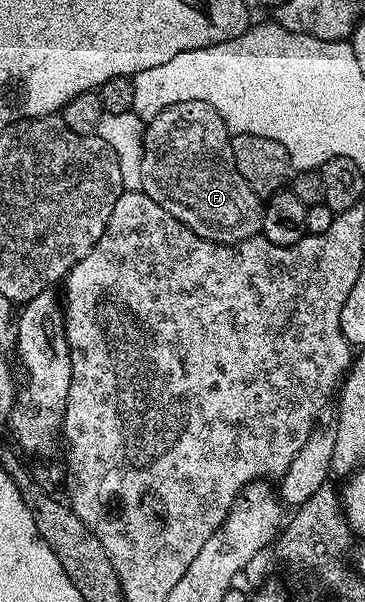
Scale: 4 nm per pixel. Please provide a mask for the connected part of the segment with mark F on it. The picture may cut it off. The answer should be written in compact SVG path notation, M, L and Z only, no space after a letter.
M177 102L145 125L142 192L161 210L169 210L193 234L218 244L236 244L262 233L264 201L241 178L233 162L232 133L215 107Z

